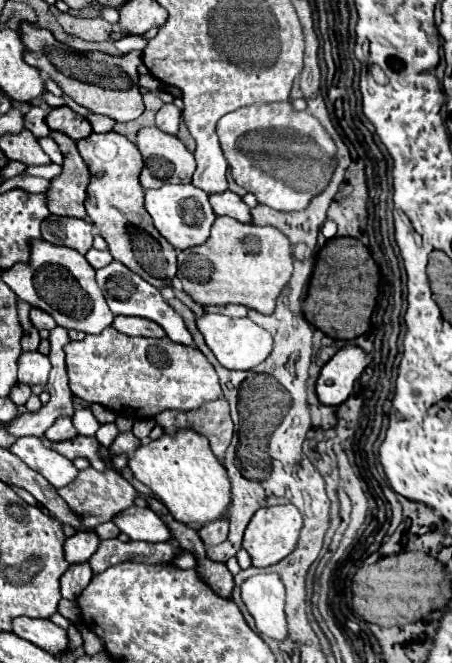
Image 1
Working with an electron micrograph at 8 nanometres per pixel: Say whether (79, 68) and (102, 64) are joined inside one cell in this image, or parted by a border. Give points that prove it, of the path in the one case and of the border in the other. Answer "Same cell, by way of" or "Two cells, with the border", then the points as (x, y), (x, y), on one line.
Same cell, by way of (90, 63)

